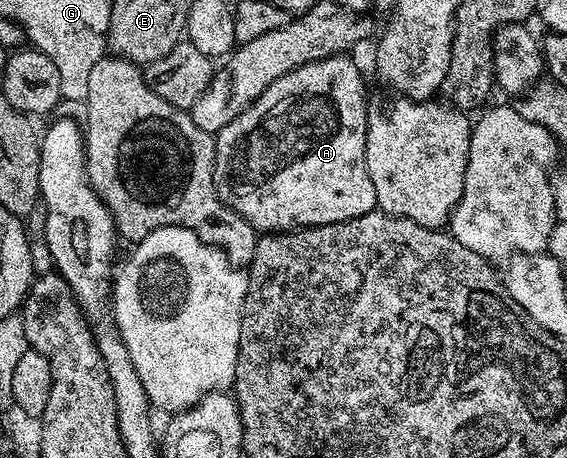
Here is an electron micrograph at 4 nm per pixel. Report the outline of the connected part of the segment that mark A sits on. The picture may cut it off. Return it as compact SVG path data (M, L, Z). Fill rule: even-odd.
M336 55L320 61L306 61L293 71L289 71L268 83L261 90L255 102L241 111L233 123L229 123L215 139L215 190L223 204L240 213L260 234L281 233L292 229L310 229L313 225L328 225L338 221L348 221L372 212L376 208L373 179L369 179L367 166L367 89L363 86L363 77L359 69L350 61L350 56Z

